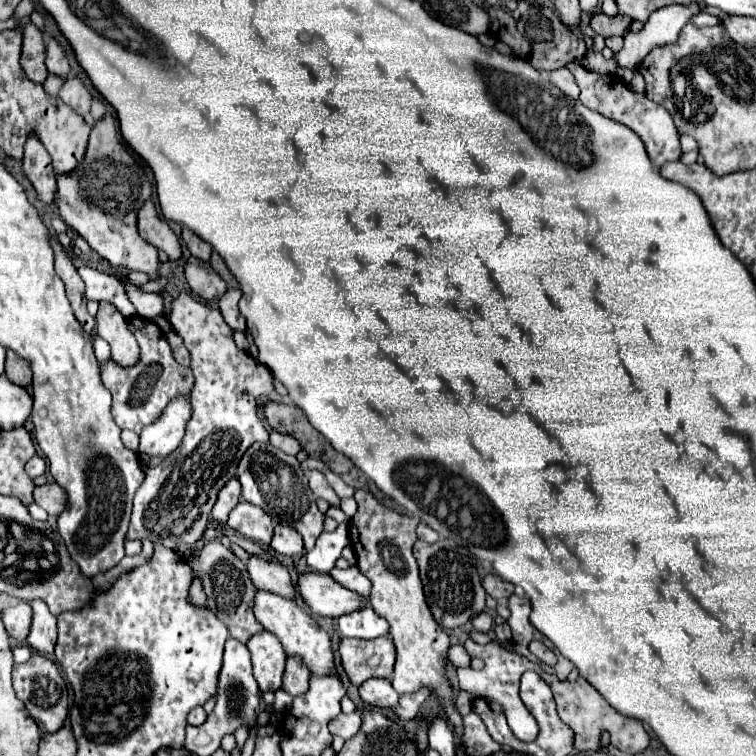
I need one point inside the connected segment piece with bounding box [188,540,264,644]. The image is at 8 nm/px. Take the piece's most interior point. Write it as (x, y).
(230, 593)

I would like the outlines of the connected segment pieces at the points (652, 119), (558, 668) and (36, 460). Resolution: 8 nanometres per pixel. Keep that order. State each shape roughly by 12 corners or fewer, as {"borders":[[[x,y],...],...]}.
{"borders":[[[570,62],[580,102],[642,138],[654,168],[680,158],[664,106]],[[562,654],[558,656],[558,664],[552,674],[560,680],[566,680],[572,672],[574,664],[564,660]],[[34,456],[26,464],[26,472],[36,478],[46,470],[46,463],[40,456]]]}

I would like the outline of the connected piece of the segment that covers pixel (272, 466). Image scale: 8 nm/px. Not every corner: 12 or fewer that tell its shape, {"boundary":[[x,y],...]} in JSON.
{"boundary":[[256,442],[238,464],[242,498],[312,550],[324,530],[294,456]]}

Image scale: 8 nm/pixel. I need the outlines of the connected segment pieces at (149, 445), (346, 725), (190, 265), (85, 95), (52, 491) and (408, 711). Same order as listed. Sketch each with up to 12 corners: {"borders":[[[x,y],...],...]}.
{"borders":[[[190,392],[140,432],[140,454],[166,458],[192,416]],[[358,712],[338,714],[330,722],[330,734],[348,740],[356,734]],[[198,258],[186,262],[192,292],[206,302],[218,302],[226,282]],[[68,78],[58,96],[78,114],[94,100],[80,78]],[[50,480],[34,488],[34,502],[50,516],[66,508],[66,492]],[[426,690],[400,696],[394,710],[412,720],[428,696]]]}

